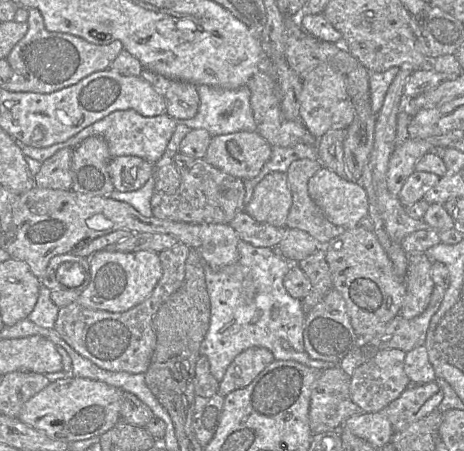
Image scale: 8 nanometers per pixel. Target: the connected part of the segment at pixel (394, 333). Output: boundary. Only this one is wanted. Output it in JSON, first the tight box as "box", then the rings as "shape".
{"box":[359,285,445,352],"shape":[[[435,285],[428,306],[417,317],[405,319],[399,313],[372,338],[359,339],[376,349],[400,349],[404,352],[425,345],[431,318],[440,307],[445,290]]]}

